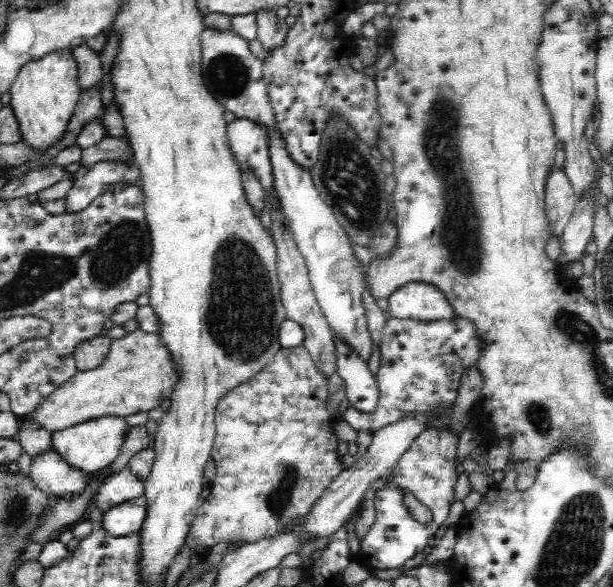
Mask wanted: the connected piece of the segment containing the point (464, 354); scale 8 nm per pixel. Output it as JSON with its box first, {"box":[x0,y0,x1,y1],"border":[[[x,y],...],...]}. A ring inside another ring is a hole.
{"box":[343,316,480,437],"border":[[[459,316],[451,320],[422,322],[390,317],[383,328],[379,341],[381,365],[375,376],[379,399],[371,413],[347,408],[343,419],[364,437],[371,431],[379,431],[385,425],[399,421],[405,413],[419,410],[419,414],[433,408],[443,408],[441,419],[429,425],[435,429],[446,429],[449,425],[450,409],[455,405],[461,377],[467,369],[476,367],[480,357],[479,339],[475,327]]]}

